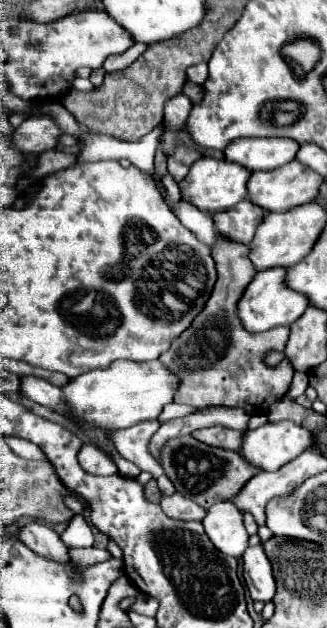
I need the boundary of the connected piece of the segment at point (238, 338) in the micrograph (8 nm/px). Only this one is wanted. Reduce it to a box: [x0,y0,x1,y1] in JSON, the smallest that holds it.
[159,232,294,414]

